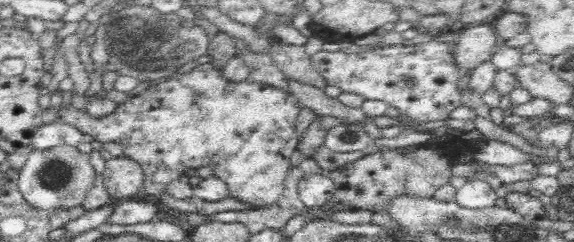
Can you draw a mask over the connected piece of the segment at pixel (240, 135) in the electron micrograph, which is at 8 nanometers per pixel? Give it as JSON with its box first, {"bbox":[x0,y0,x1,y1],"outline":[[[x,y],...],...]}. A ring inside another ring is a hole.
{"bbox":[59,62,302,208],"outline":[[[207,62],[195,65],[189,72],[182,74],[175,72],[174,75],[158,81],[157,84],[151,85],[144,91],[129,97],[124,103],[119,103],[117,109],[115,109],[111,115],[107,115],[107,117],[91,117],[86,110],[79,111],[73,108],[73,106],[63,103],[59,110],[59,117],[61,121],[77,127],[82,134],[88,133],[92,135],[95,141],[101,141],[101,143],[115,141],[115,143],[120,143],[122,145],[123,155],[133,159],[133,161],[136,161],[142,167],[144,173],[142,191],[148,194],[148,199],[166,192],[169,183],[179,180],[180,176],[184,175],[187,169],[197,169],[198,167],[207,165],[207,167],[211,167],[213,170],[213,177],[221,179],[227,185],[229,197],[253,205],[255,208],[263,208],[273,205],[284,191],[284,182],[290,164],[289,159],[291,159],[291,155],[293,155],[293,151],[295,151],[299,143],[299,136],[295,133],[295,121],[297,121],[297,116],[302,110],[299,105],[300,103],[293,93],[283,91],[278,87],[249,81],[248,79],[243,79],[243,81],[239,81],[239,83],[231,83],[222,76],[222,70],[215,69],[210,62]]]}

